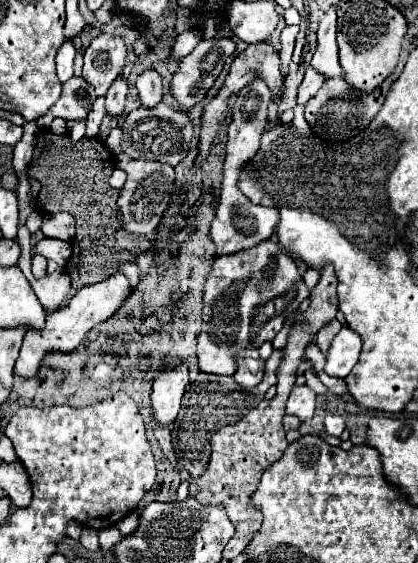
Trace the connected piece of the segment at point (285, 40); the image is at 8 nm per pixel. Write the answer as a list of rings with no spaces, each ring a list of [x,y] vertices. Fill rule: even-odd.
[[[286,26],[280,34],[280,50],[278,50],[278,56],[280,56],[280,72],[282,76],[286,76],[288,72],[288,64],[290,64],[290,56],[292,56],[292,48],[294,48],[294,40],[296,40],[296,34],[299,32],[299,26]]]

